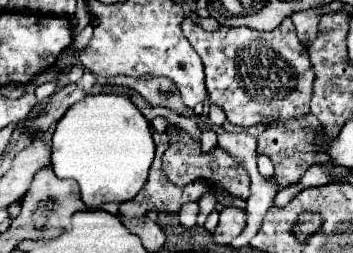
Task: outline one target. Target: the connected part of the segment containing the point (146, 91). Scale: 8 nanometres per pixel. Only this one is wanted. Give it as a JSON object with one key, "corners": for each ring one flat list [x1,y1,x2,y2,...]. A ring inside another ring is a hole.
{"corners":[[109,76,105,80,111,84,119,84,119,86,131,86,153,106,165,106,181,116,197,118,192,109,183,105,175,82,171,78,165,78,165,76,147,76,147,78]]}

